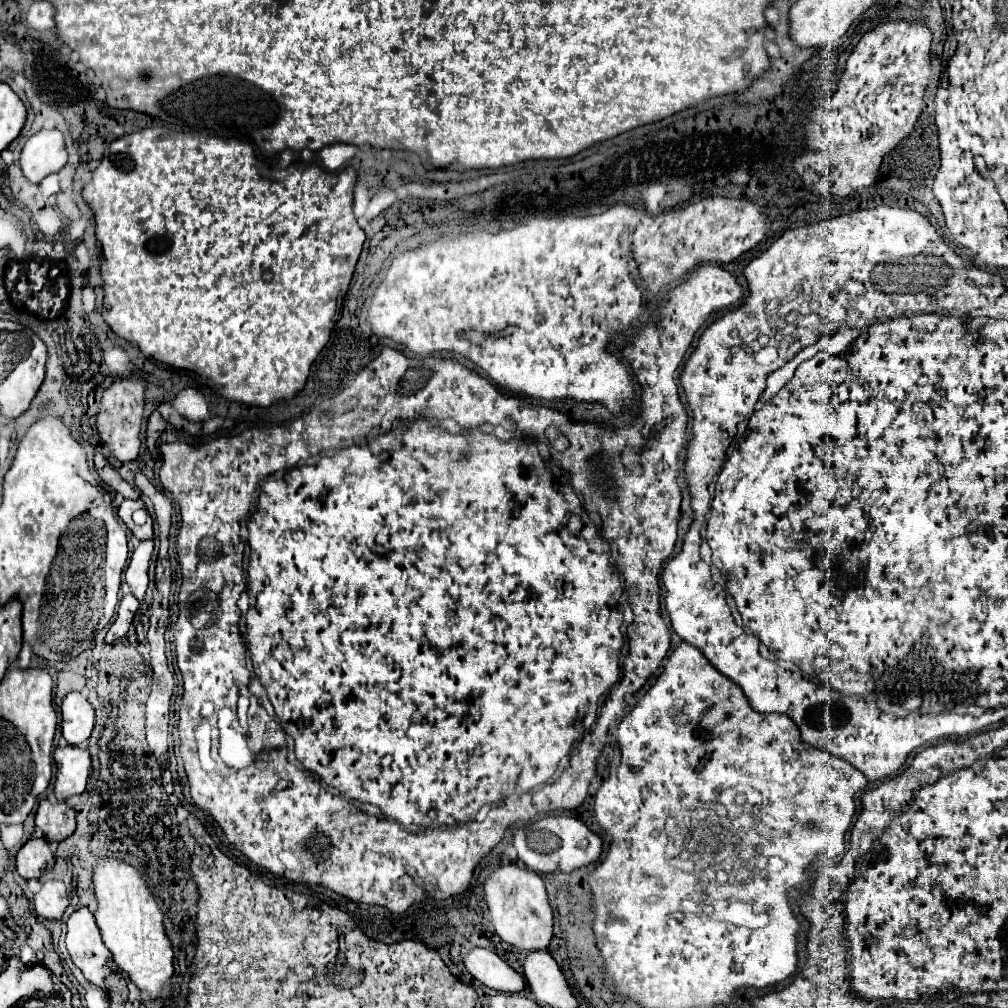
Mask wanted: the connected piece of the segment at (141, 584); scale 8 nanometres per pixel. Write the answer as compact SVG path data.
M153 540L141 542L141 544L135 548L135 552L133 552L133 556L131 556L131 562L129 562L129 566L127 566L127 572L125 572L125 582L129 584L131 594L133 594L137 600L143 600L145 590L147 590L147 584L149 584L147 568L149 568L151 554L153 554Z

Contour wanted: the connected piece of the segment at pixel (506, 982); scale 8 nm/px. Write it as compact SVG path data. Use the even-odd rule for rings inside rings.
M475 948L463 958L469 974L487 988L503 994L519 994L525 990L525 980L493 950Z

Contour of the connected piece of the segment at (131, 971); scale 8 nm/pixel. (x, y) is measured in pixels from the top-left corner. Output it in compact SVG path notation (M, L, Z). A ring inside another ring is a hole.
M97 860L93 884L99 902L95 920L115 964L129 974L141 992L151 998L159 996L163 986L173 976L173 948L165 936L163 912L157 906L149 886L131 864L119 860Z

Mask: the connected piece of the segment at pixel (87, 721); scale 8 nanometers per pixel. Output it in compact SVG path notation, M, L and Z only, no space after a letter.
M71 692L65 696L61 704L61 734L71 746L79 746L91 736L93 724L95 724L95 712L87 698L83 698L79 692Z

